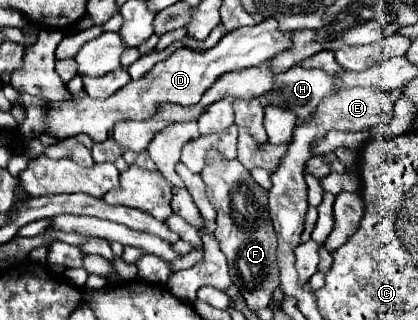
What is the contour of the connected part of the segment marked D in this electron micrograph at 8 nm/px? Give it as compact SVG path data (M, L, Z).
M264 18L260 24L244 26L238 30L228 32L220 38L220 42L210 50L190 50L190 48L178 48L168 60L158 62L148 74L144 74L140 80L128 82L124 88L120 88L114 96L106 100L96 100L90 96L80 96L74 100L62 100L58 102L46 102L36 96L20 94L20 108L24 110L26 118L18 126L16 136L22 142L30 142L36 138L36 132L46 132L48 136L56 140L64 140L68 136L86 134L94 142L106 140L110 128L118 120L144 120L146 116L154 114L154 108L162 102L176 102L182 106L192 106L200 100L200 96L216 82L216 78L224 72L236 72L252 66L266 64L270 58L282 54L284 50L292 48L290 32L282 32L278 28L276 18Z

